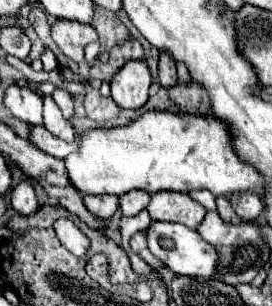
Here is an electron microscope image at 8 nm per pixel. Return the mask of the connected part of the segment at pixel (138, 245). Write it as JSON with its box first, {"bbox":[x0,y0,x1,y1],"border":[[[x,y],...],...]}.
{"bbox":[130,232,162,270],"border":[[[136,232],[132,238],[130,238],[130,252],[142,256],[154,270],[160,270],[162,264],[156,262],[156,258],[148,252],[148,246],[146,246],[146,238],[144,238],[144,232]]]}

